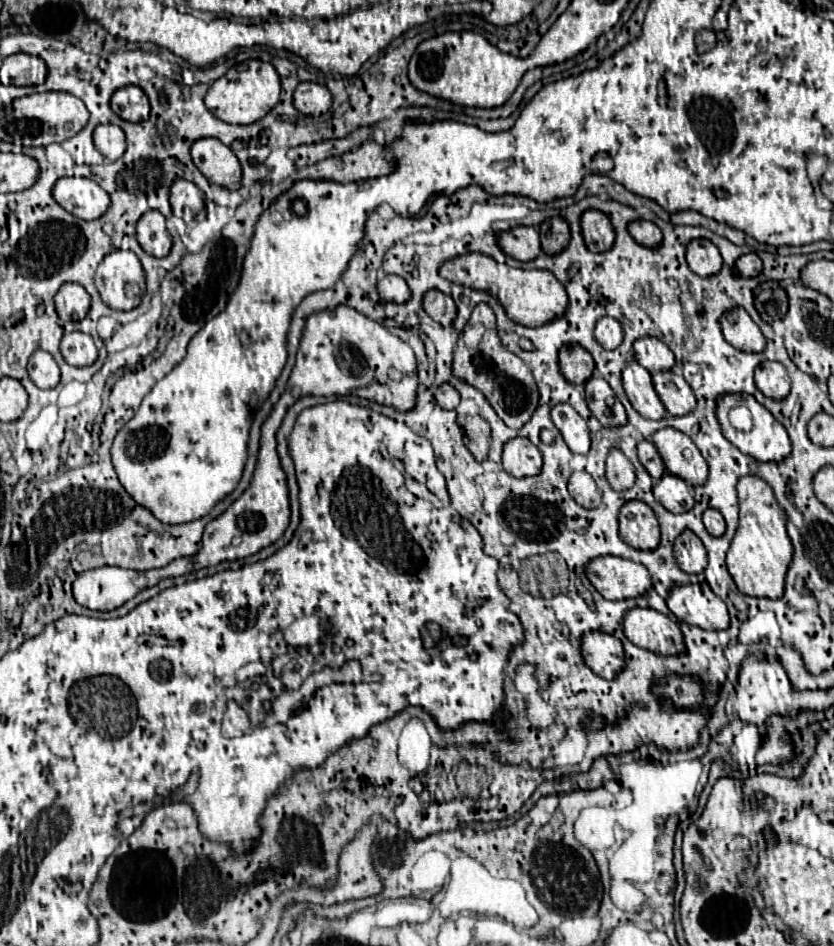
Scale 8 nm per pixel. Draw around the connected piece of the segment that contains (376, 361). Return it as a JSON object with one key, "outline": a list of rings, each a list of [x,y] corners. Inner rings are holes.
{"outline":[[[345,305],[315,313],[307,319],[297,351],[297,363],[289,379],[289,389],[299,387],[301,397],[353,395],[397,411],[411,411],[417,385],[417,361],[413,349],[377,321]]]}

